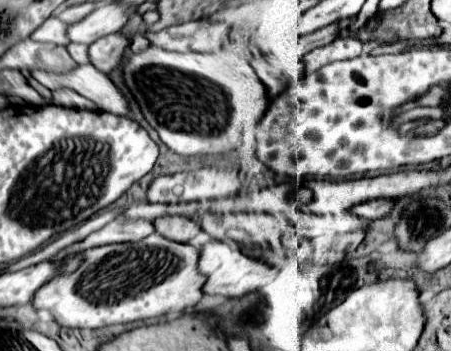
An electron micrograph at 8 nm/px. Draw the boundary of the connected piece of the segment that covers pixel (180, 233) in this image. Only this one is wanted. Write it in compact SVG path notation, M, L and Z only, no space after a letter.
M171 216L171 218L157 218L151 222L155 226L155 232L173 240L173 242L189 242L201 228L197 222L185 216Z

